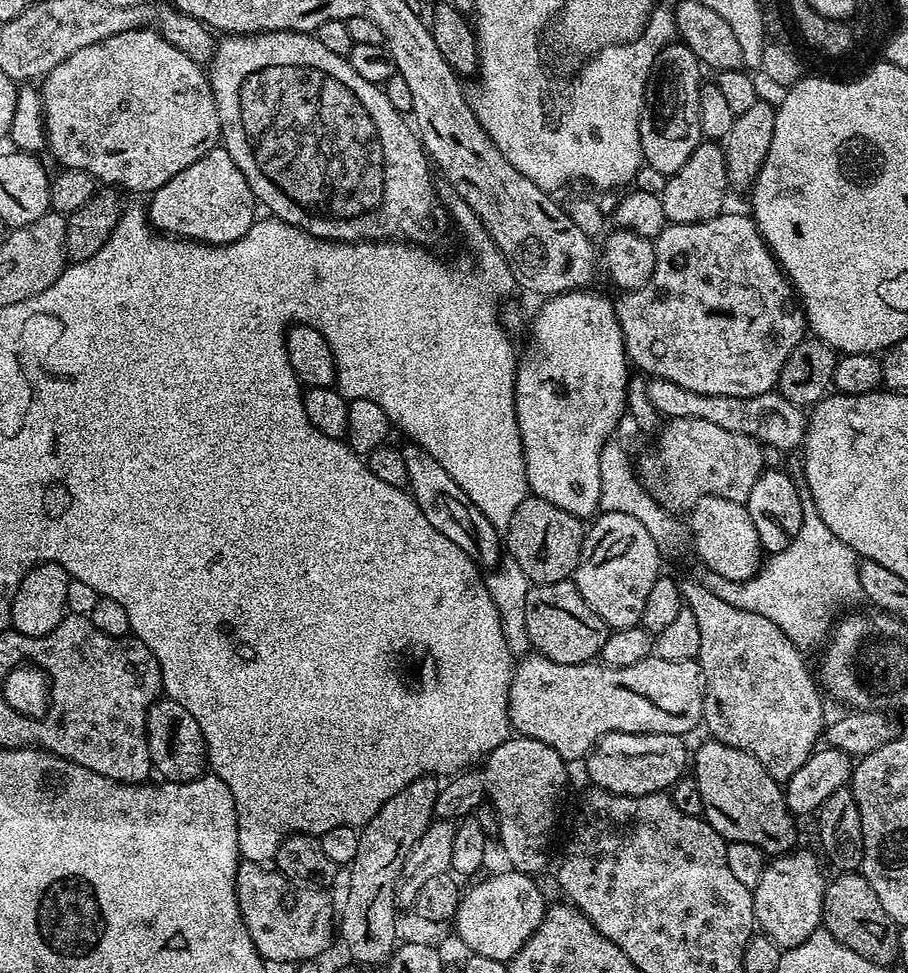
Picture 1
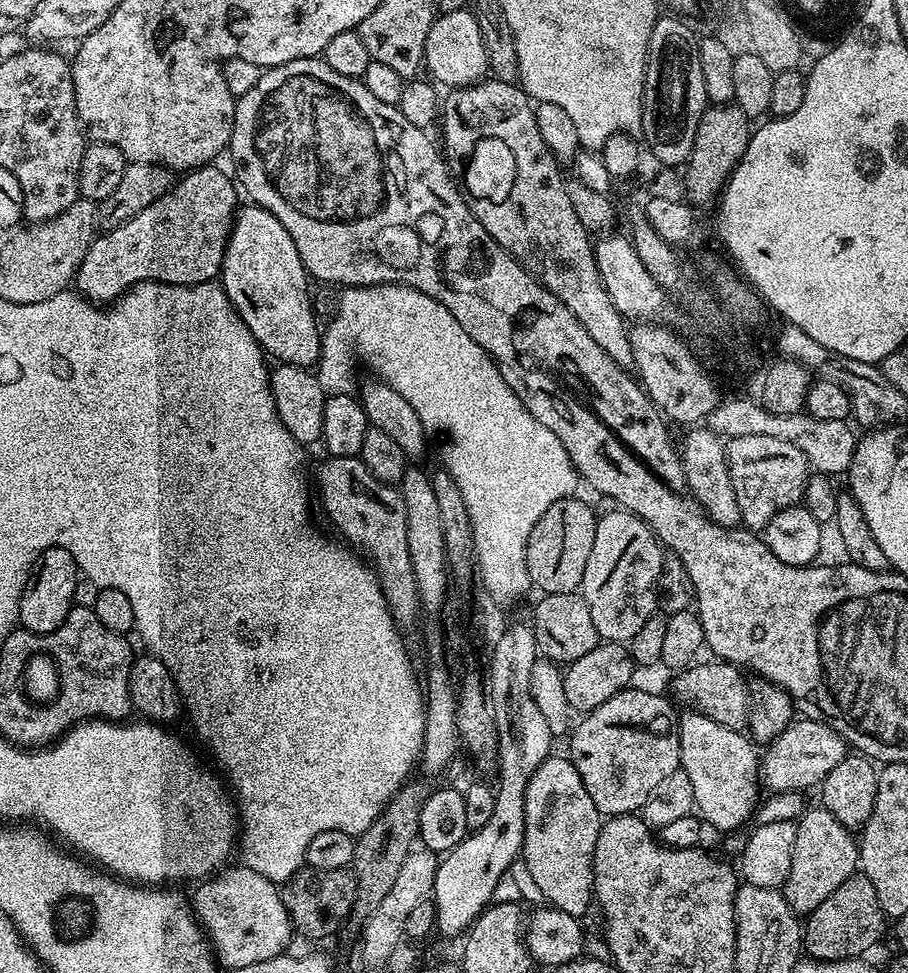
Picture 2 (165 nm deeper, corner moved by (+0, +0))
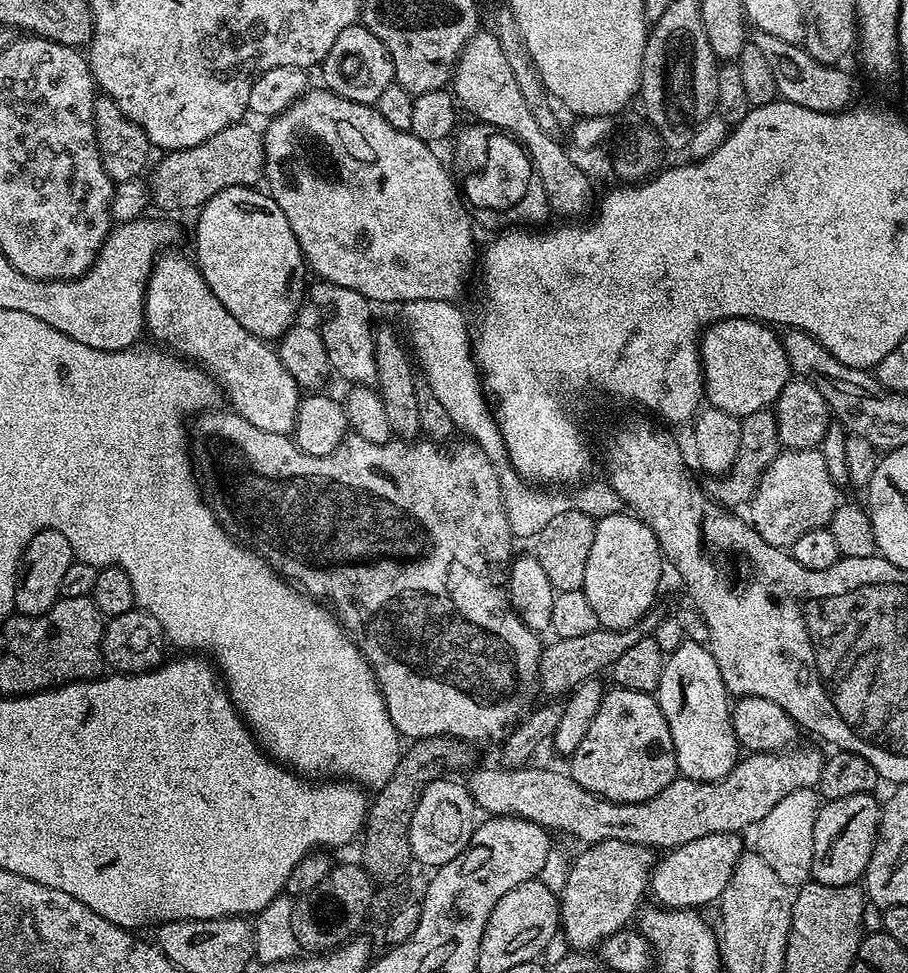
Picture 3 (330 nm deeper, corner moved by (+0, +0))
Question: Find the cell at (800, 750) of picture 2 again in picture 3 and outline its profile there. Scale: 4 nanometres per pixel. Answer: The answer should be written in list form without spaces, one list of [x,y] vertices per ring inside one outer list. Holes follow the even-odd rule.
[[[793,747],[782,752],[754,752],[737,760],[736,765],[721,780],[702,782],[701,780],[686,780],[677,778],[666,786],[654,798],[634,802],[633,804],[619,804],[613,800],[601,800],[593,792],[587,792],[578,782],[572,780],[567,771],[555,772],[552,768],[480,768],[469,771],[466,777],[466,785],[472,800],[481,813],[493,816],[517,816],[526,818],[538,826],[547,828],[553,833],[565,832],[576,840],[581,840],[581,845],[597,844],[607,840],[618,842],[634,842],[638,846],[646,846],[653,850],[671,850],[682,846],[686,842],[694,842],[694,838],[706,838],[706,834],[715,832],[743,833],[744,827],[755,826],[760,823],[770,810],[786,794],[794,794],[794,790],[803,788],[816,788],[820,782],[825,753],[820,753],[816,748]]]

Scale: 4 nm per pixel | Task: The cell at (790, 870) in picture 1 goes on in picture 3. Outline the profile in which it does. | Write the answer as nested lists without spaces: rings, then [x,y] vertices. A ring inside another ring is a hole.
[[[872,792],[852,793],[848,797],[821,803],[818,818],[814,822],[814,858],[812,859],[811,879],[815,883],[826,886],[846,886],[857,883],[863,877],[880,831],[882,804],[874,797]]]

